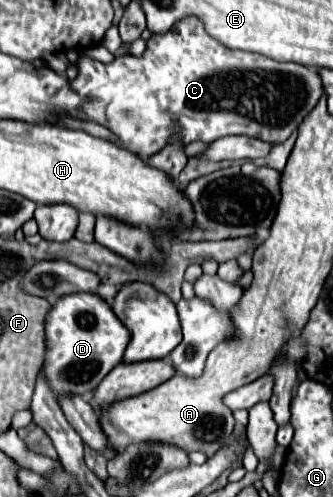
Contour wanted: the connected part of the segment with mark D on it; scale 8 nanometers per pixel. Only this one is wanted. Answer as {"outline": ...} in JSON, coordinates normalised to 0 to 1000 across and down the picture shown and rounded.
{"outline":[[[273,590],[183,598],[135,638],[135,722],[123,738],[129,763],[165,791],[165,803],[279,787],[303,763],[363,730],[387,682],[387,666],[303,598]]]}

